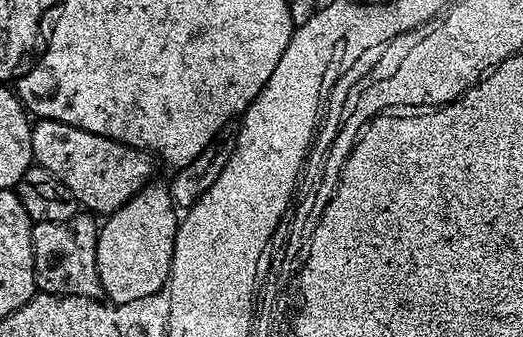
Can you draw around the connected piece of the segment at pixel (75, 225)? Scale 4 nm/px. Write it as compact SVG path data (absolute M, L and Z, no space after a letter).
M86 212L73 214L68 220L59 222L33 223L30 239L34 257L35 287L44 294L101 299L102 285L96 264L99 229L99 223Z

